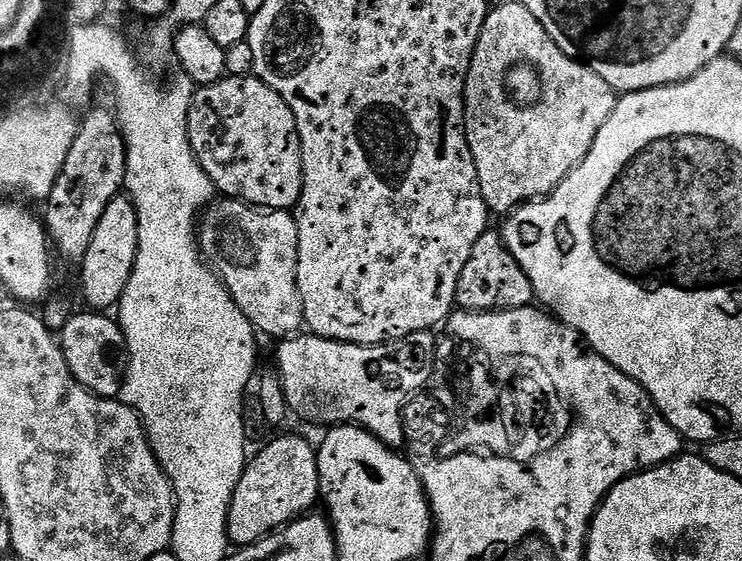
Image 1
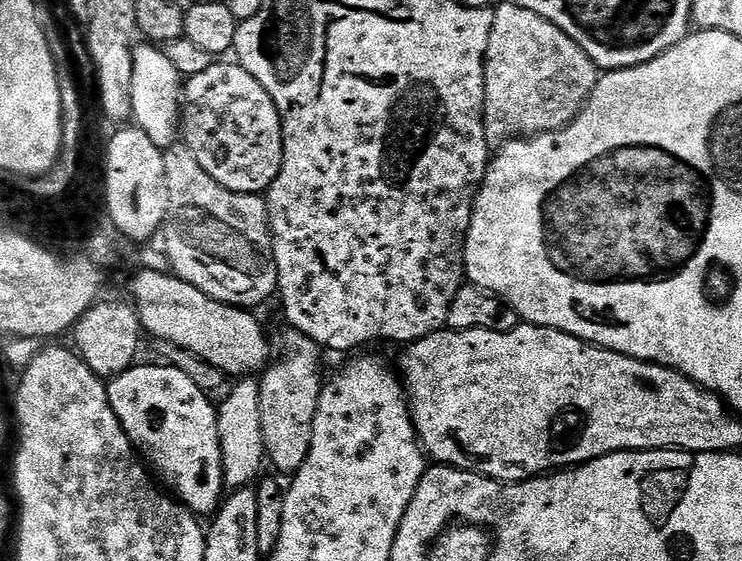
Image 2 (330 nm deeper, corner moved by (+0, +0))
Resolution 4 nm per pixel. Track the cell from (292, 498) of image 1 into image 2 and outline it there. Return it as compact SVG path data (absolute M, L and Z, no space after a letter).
M285 327L280 336L280 344L288 348L284 357L275 364L269 363L263 369L260 380L260 425L264 439L265 457L280 472L295 474L306 462L306 454L310 454L310 446L314 438L314 414L318 410L318 398L322 387L320 380L320 355L322 349L306 334L295 328Z

